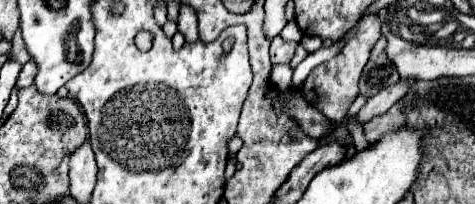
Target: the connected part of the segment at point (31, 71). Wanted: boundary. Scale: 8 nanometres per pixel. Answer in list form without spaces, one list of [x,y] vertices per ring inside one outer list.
[[[30,60],[28,64],[24,64],[22,72],[20,72],[20,78],[18,78],[18,88],[26,88],[26,86],[32,86],[34,84],[34,76],[38,74],[38,66],[34,60]]]

